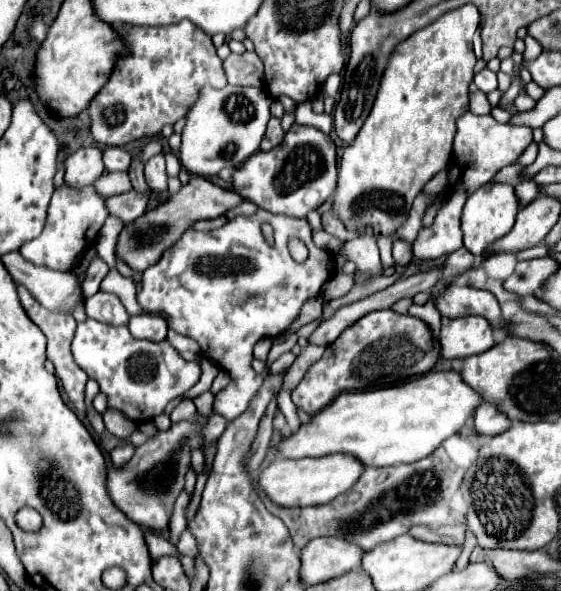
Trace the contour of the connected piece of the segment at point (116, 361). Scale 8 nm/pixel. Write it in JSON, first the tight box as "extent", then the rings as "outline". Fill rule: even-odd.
{"extent":[72,319,200,421],"outline":[[[94,319],[78,323],[72,341],[72,355],[80,369],[94,381],[108,397],[108,407],[124,413],[132,421],[152,421],[164,413],[166,405],[182,397],[200,379],[200,363],[186,361],[168,341],[146,341],[130,335],[128,327],[112,327]]]}

